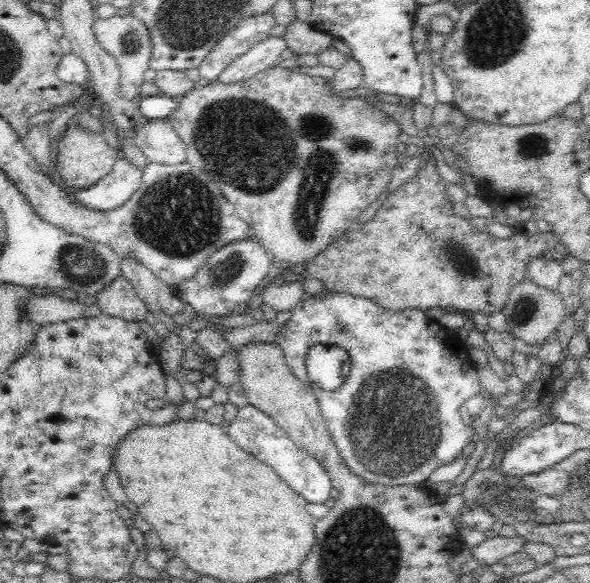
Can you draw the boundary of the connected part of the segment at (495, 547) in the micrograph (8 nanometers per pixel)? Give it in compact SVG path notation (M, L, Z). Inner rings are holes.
M493 535L492 538L486 538L480 544L471 549L472 557L477 559L480 564L491 566L504 559L507 555L520 552L522 546L528 541L524 541L520 536L504 537Z

